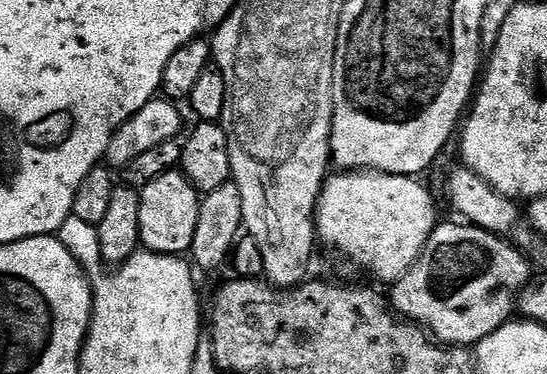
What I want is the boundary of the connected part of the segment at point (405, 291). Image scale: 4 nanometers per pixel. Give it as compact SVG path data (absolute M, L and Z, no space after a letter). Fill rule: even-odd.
M467 222L455 223L437 223L424 254L417 258L416 264L402 279L391 285L390 307L397 316L413 325L423 326L445 346L475 346L482 338L494 334L494 330L513 319L518 297L530 280L528 260L520 253L523 251L505 237L495 236L493 232Z

